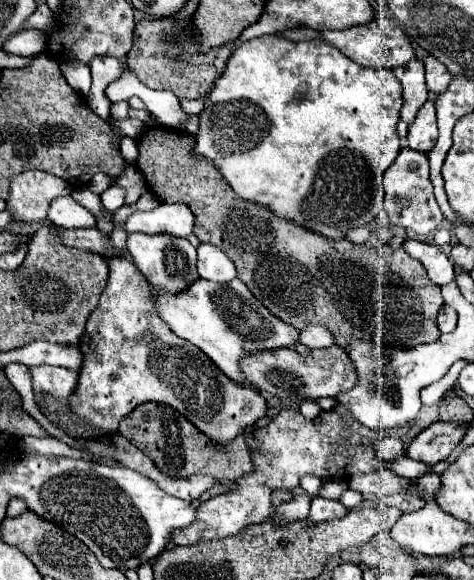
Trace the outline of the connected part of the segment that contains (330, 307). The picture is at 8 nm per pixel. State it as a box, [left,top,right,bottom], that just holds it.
[137,126,443,348]

